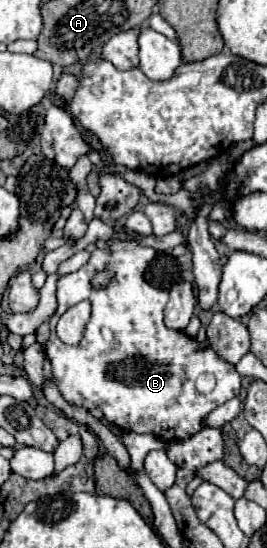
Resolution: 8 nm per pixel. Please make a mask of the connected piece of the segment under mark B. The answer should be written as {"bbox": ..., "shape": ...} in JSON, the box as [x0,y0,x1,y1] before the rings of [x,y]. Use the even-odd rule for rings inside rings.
{"bbox":[45,238,241,442],"shape":[[[113,238],[111,250],[95,250],[89,258],[89,262],[73,272],[63,276],[57,282],[57,302],[59,308],[51,318],[51,336],[45,346],[47,356],[53,366],[53,380],[59,386],[65,400],[71,404],[83,406],[87,410],[101,408],[103,416],[117,424],[123,430],[131,432],[151,432],[163,442],[185,442],[197,432],[205,428],[205,418],[209,412],[213,412],[217,406],[225,404],[227,400],[239,396],[241,392],[241,374],[235,370],[233,364],[225,362],[211,346],[209,340],[197,342],[195,338],[187,336],[181,330],[169,330],[163,322],[163,310],[169,300],[169,292],[161,288],[153,288],[145,280],[145,270],[149,262],[153,260],[155,250],[149,246],[141,246],[137,240],[119,240]],[[97,272],[113,272],[113,280],[103,286],[95,288],[91,284],[93,276]],[[81,300],[91,302],[91,320],[85,328],[83,340],[77,346],[63,344],[55,334],[55,324],[61,316],[61,312],[67,312],[71,306],[75,306]]]}

